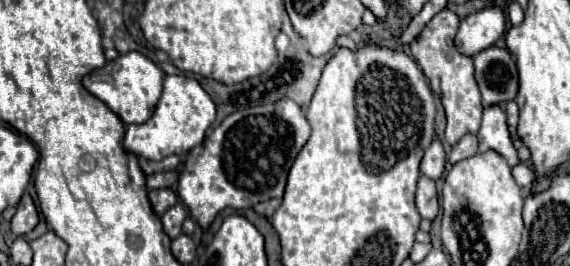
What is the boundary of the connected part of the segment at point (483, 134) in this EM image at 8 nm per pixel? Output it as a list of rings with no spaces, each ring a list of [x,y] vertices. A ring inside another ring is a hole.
[[[498,105],[484,109],[482,127],[478,131],[478,145],[480,145],[480,149],[478,149],[480,153],[496,151],[498,155],[502,155],[508,161],[510,167],[520,163],[520,159],[516,155],[516,149],[514,149],[514,145],[510,141],[506,115]]]

